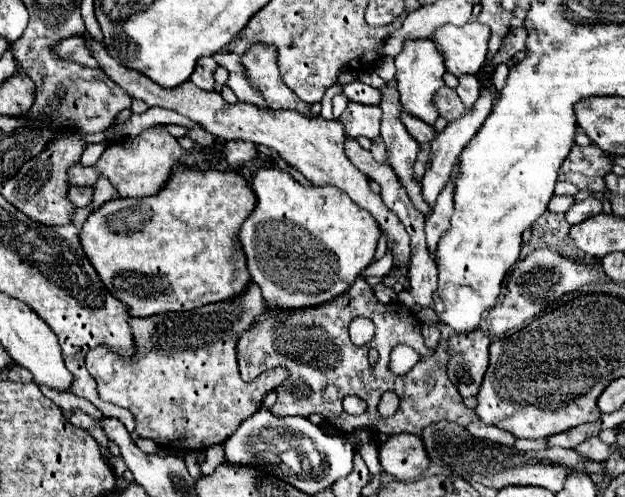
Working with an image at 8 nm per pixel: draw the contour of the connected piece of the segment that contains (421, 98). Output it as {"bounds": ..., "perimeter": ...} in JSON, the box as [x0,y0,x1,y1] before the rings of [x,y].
{"bounds":[394,38,444,126],"perimeter":[[[430,38],[408,40],[404,50],[394,58],[396,60],[396,86],[400,92],[400,104],[404,112],[410,112],[414,118],[433,126],[438,118],[438,108],[434,102],[436,92],[444,86],[444,60],[438,56],[438,50]]]}

